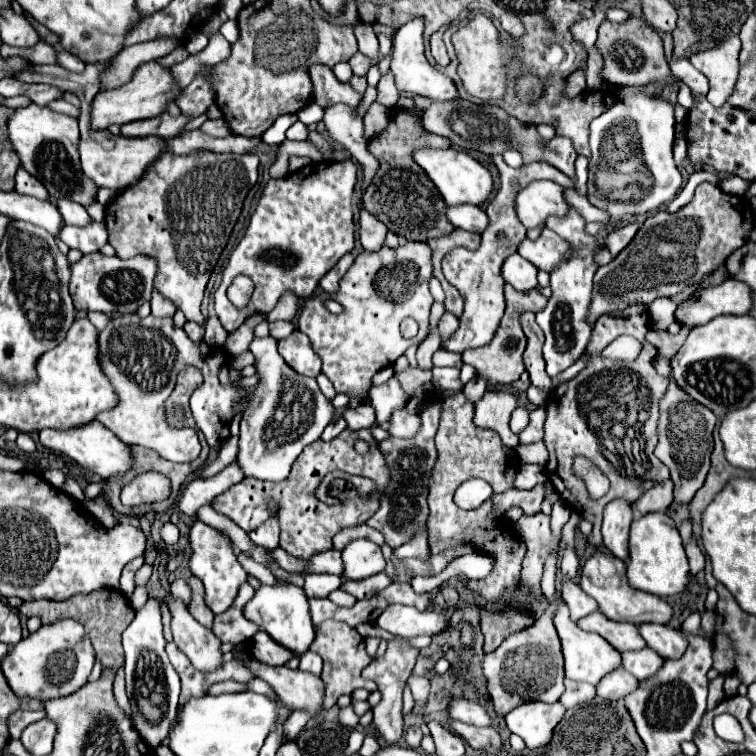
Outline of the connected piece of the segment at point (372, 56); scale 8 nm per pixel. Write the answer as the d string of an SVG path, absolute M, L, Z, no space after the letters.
M358 23L354 27L354 35L358 39L358 51L370 59L370 65L378 65L380 63L378 39L376 39L376 33L372 31L372 25Z

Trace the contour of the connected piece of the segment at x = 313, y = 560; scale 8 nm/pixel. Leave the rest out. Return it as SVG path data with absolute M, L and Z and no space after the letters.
M328 549L328 551L322 551L322 553L314 553L310 559L306 559L306 567L304 567L302 575L308 575L308 573L334 573L334 575L340 575L340 571L342 571L340 551Z

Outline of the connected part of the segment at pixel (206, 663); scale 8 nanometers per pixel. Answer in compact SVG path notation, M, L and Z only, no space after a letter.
M168 597L168 609L172 613L172 635L174 643L182 653L188 655L192 665L200 671L212 671L222 663L220 641L212 631L200 625L188 611L182 599Z

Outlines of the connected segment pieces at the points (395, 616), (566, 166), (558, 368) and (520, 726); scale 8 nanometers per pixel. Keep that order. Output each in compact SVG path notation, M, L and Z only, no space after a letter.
M392 604L381 613L376 625L390 633L404 633L402 637L432 637L446 629L446 617L436 611L416 611L411 606Z
M464 99L436 101L424 111L422 123L430 133L442 135L462 149L474 149L474 151L482 151L486 155L494 155L494 153L504 153L508 147L518 147L524 153L524 163L544 159L550 165L558 167L562 173L566 173L570 179L574 177L576 151L574 151L570 139L554 137L552 141L540 141L534 125L524 127L524 123L520 123L518 119L512 119L510 115L504 113L504 109L500 109L496 105L474 105Z
M568 207L568 213L564 217L556 217L556 215L548 217L546 227L556 231L572 247L570 257L550 271L552 297L548 299L546 309L542 309L536 315L536 323L542 327L546 335L546 343L544 343L546 373L550 377L556 377L564 369L568 369L574 361L578 361L590 343L592 325L588 323L588 315L590 315L590 301L592 301L592 279L600 267L596 263L596 255L602 251L602 243L598 237L586 233L584 229L586 221L574 207Z
M528 701L514 707L504 719L508 729L522 737L528 749L536 749L550 743L552 731L564 717L564 711L560 703Z

